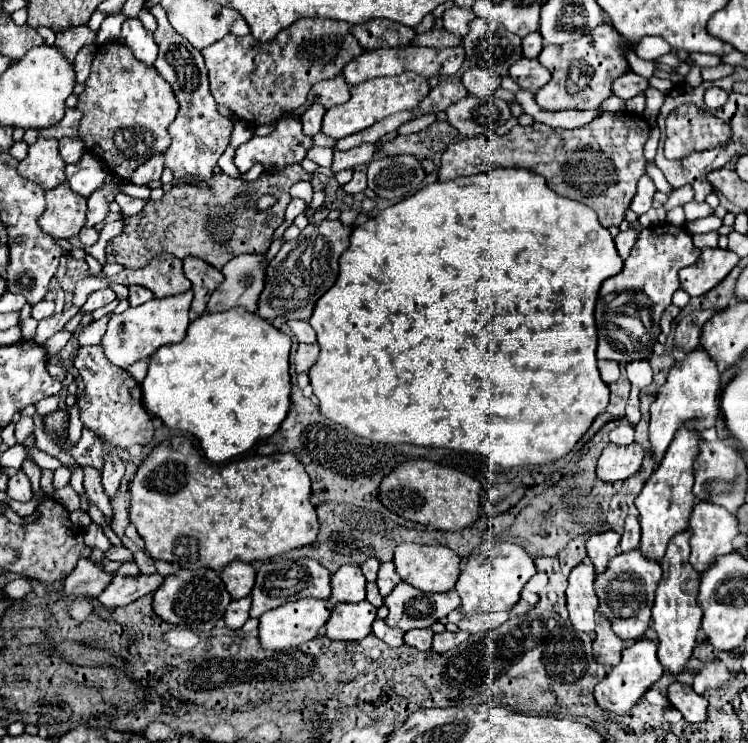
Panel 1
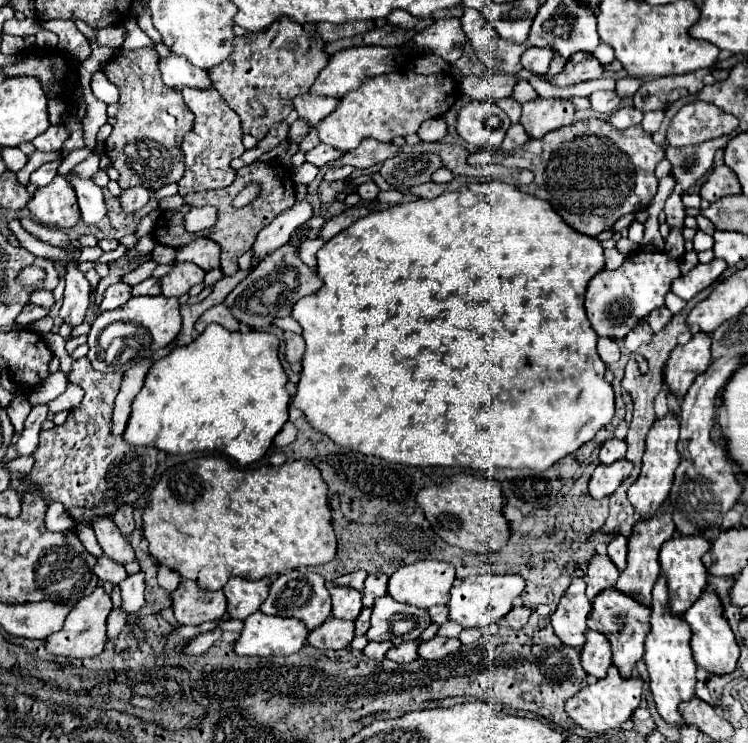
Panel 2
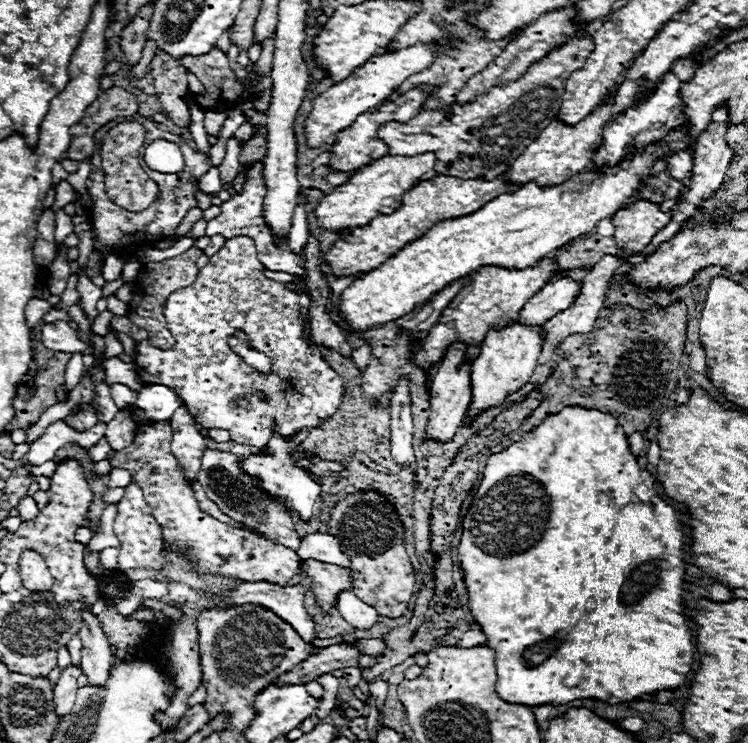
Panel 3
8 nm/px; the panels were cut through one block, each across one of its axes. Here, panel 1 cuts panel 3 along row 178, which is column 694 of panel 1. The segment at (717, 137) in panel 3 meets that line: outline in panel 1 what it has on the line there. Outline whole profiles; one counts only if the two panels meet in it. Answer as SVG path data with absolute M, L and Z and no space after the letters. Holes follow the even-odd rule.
M674 682L668 687L667 697L672 707L680 710L682 716L696 724L706 720L706 700L704 696L698 696L692 687L679 682Z

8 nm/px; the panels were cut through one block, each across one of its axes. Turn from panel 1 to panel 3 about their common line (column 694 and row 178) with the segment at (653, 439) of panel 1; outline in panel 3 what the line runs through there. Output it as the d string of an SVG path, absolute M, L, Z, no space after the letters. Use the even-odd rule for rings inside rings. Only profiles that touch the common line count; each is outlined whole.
M420 154L420 156L382 156L378 162L370 162L362 170L358 170L350 180L342 186L336 186L328 192L320 204L316 206L316 224L324 230L350 230L368 226L376 216L392 214L402 206L404 194L422 180L430 180L436 176L434 170L436 158L434 154Z

